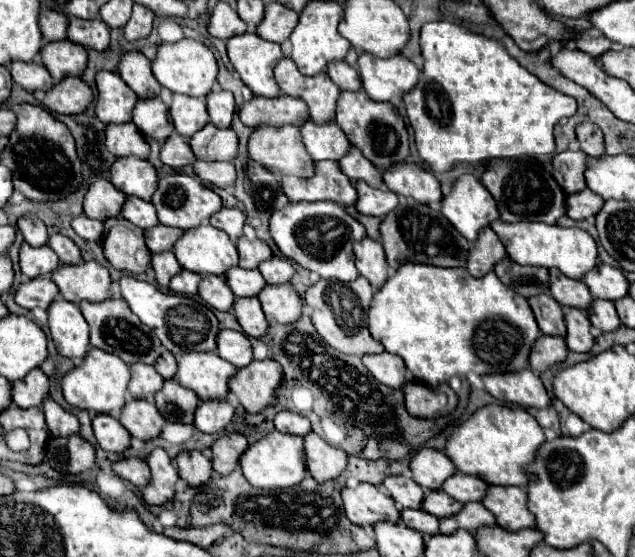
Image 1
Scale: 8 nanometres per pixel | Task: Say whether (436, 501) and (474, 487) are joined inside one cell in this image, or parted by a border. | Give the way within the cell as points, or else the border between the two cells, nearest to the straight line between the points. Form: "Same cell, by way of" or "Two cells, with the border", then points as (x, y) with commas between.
Two cells, with the border (442, 489), (444, 490), (444, 492), (447, 492), (450, 496), (452, 496), (454, 500), (461, 502), (463, 505)

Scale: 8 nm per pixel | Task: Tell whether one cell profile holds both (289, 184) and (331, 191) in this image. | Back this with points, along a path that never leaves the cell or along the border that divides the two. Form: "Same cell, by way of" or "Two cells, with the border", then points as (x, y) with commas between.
Same cell, by way of (310, 195)

